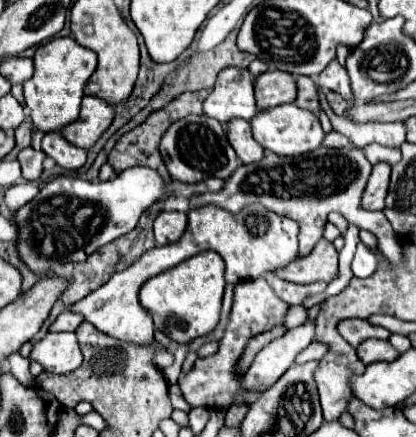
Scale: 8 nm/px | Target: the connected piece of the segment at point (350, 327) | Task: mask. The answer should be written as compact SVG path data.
M342 319L342 323L338 323L338 333L352 345L358 347L362 341L374 337L374 339L388 339L390 331L386 331L384 327L378 325L370 325L366 319Z

